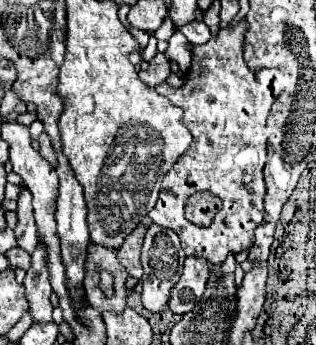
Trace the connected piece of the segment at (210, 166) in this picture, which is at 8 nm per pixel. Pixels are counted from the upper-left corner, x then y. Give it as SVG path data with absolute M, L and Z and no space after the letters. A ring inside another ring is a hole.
M242 20L234 28L222 28L220 34L216 38L210 38L210 42L206 42L204 46L194 46L192 66L180 88L174 90L168 84L156 86L158 94L166 96L174 106L182 108L182 112L184 112L182 120L184 120L186 128L192 132L194 142L190 144L186 154L182 154L178 158L174 168L164 176L160 198L148 216L152 218L154 224L174 230L188 256L202 256L212 264L224 262L230 252L238 254L242 250L248 250L254 244L254 230L256 230L256 226L262 224L262 218L264 218L264 210L262 210L262 202L266 196L266 186L264 186L264 178L262 178L262 168L266 162L264 128L266 128L266 118L270 114L270 106L276 100L276 96L262 94L264 98L258 98L258 88L272 88L270 86L272 80L266 80L248 70L244 56L242 56L244 32L246 32L246 20ZM198 190L208 190L222 200L222 210L216 214L212 226L208 226L208 228L198 228L184 218L186 198Z

